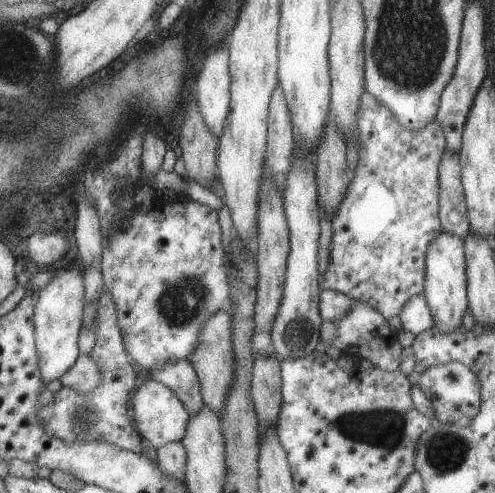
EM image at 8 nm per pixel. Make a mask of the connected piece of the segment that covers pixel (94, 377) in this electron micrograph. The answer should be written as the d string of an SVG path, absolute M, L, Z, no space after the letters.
M80 354L73 366L67 372L63 372L58 380L63 387L71 388L82 395L94 390L101 382L101 376L91 357L88 354Z

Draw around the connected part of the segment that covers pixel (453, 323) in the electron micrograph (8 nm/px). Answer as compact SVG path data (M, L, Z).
M441 230L433 240L430 240L425 250L425 280L422 295L431 310L434 326L437 326L441 334L449 334L451 330L462 327L461 318L467 312L467 281L463 252L461 238L447 234L445 230Z

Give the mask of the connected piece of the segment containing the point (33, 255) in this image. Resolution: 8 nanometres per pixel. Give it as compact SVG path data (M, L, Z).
M59 230L51 233L36 231L25 239L25 248L30 262L39 266L49 266L55 260L59 260L65 254L67 240L65 234Z

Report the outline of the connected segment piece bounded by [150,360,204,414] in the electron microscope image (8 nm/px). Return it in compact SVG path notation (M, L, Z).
M188 360L165 362L161 368L151 370L152 379L164 384L179 398L188 414L197 414L204 402L201 398L199 380Z

